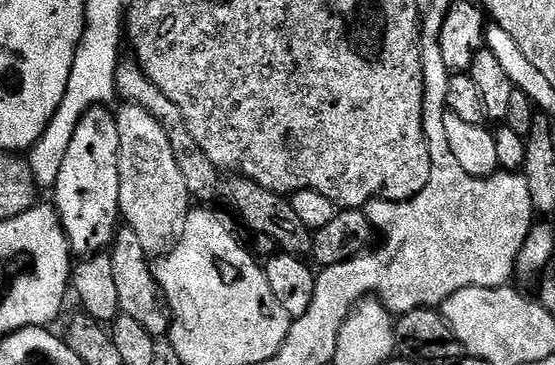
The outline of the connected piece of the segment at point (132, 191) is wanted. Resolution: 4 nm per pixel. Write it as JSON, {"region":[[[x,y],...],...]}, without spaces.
{"region":[[[124,103],[121,108],[115,112],[120,213],[123,222],[138,233],[138,241],[148,256],[160,257],[169,250],[190,210],[186,177],[182,177],[182,169],[178,169],[178,157],[174,157],[168,130],[137,103]]]}

